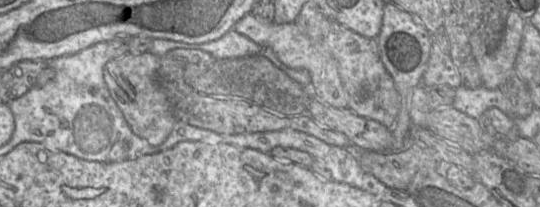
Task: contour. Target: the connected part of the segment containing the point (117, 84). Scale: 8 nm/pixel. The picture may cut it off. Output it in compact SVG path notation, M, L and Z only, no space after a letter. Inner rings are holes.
M149 51L140 55L127 53L122 57L110 59L103 71L108 91L131 130L153 146L158 146L167 139L176 121L167 95L158 82L159 63L160 57Z

